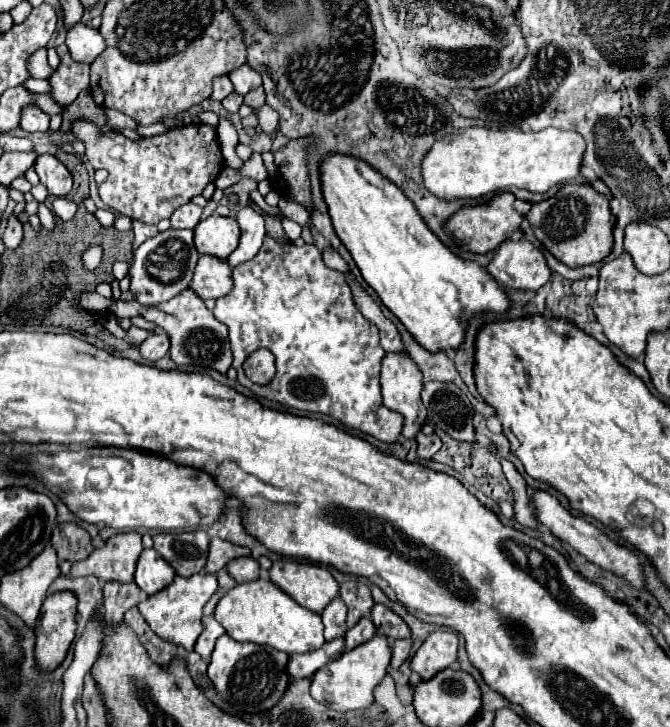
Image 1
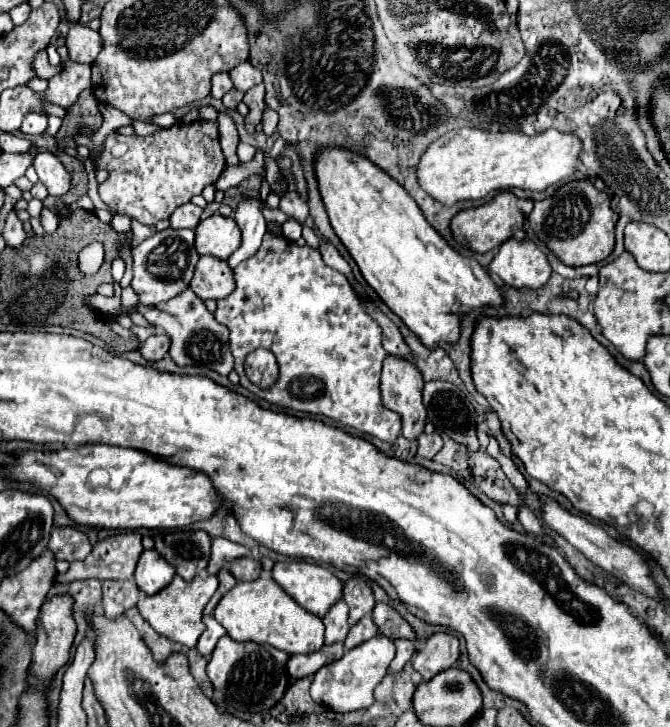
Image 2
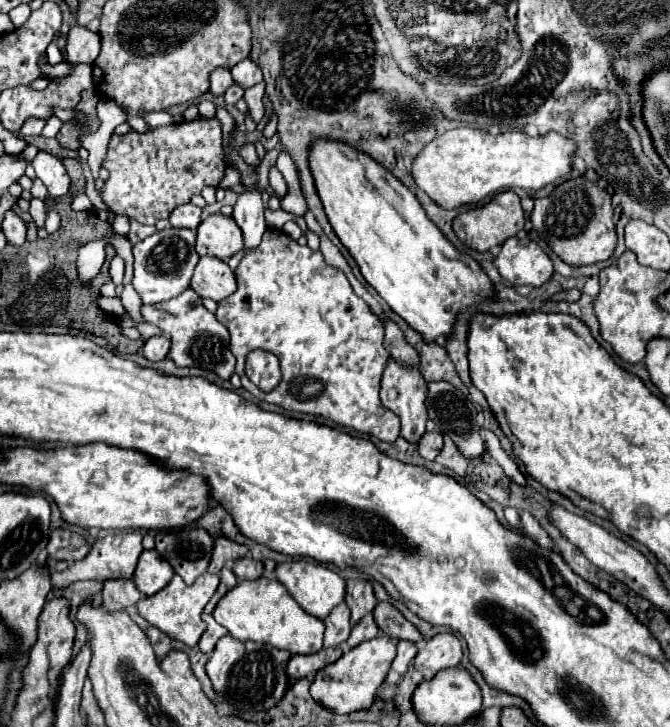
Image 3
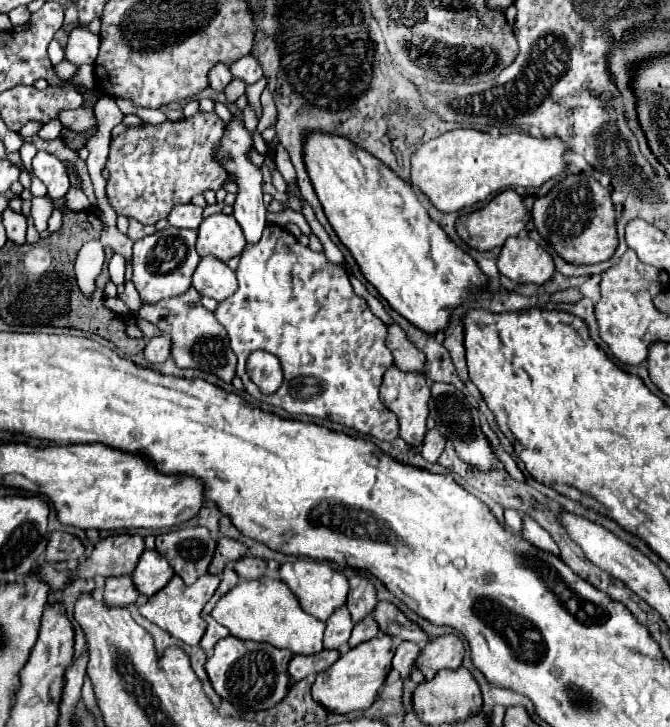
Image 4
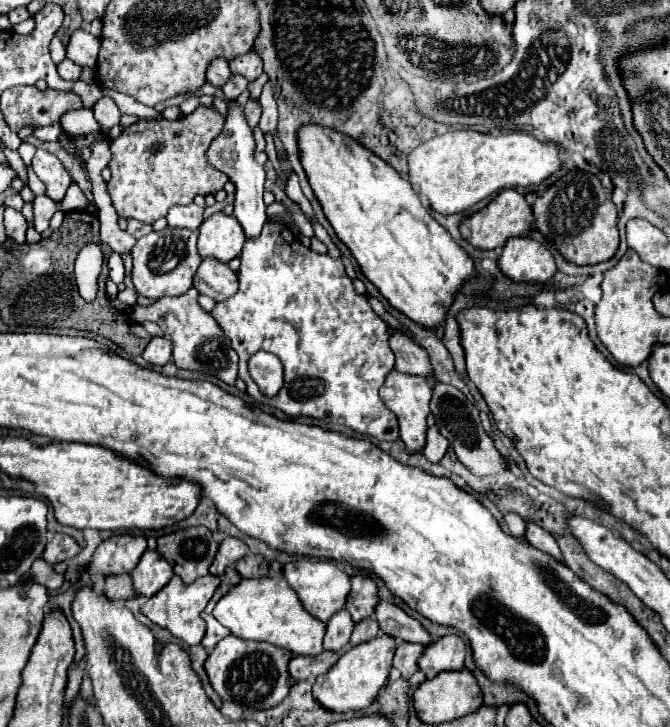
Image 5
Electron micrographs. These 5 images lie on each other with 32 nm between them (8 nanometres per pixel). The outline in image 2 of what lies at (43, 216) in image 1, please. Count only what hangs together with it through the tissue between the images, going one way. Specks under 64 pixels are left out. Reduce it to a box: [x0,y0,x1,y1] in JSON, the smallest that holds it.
[42,210,60,234]

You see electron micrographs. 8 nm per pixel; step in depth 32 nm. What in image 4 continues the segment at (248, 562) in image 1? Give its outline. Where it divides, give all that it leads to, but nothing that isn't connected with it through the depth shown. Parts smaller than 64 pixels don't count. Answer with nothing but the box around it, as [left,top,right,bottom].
[234,556,266,580]

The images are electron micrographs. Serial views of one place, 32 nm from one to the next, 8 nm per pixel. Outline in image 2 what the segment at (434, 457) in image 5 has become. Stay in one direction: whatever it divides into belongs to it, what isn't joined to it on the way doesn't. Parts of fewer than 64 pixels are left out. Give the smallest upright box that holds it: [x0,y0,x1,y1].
[418,432,442,460]

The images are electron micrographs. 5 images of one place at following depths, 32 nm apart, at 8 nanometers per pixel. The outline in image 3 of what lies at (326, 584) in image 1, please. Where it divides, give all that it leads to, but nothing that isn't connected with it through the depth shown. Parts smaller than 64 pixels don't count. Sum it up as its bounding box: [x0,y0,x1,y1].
[276,560,346,620]

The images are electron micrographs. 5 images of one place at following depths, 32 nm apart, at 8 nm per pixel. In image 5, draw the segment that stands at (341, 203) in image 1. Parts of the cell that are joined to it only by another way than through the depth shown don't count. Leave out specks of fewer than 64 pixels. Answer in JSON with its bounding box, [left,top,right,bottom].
[298,124,474,328]

